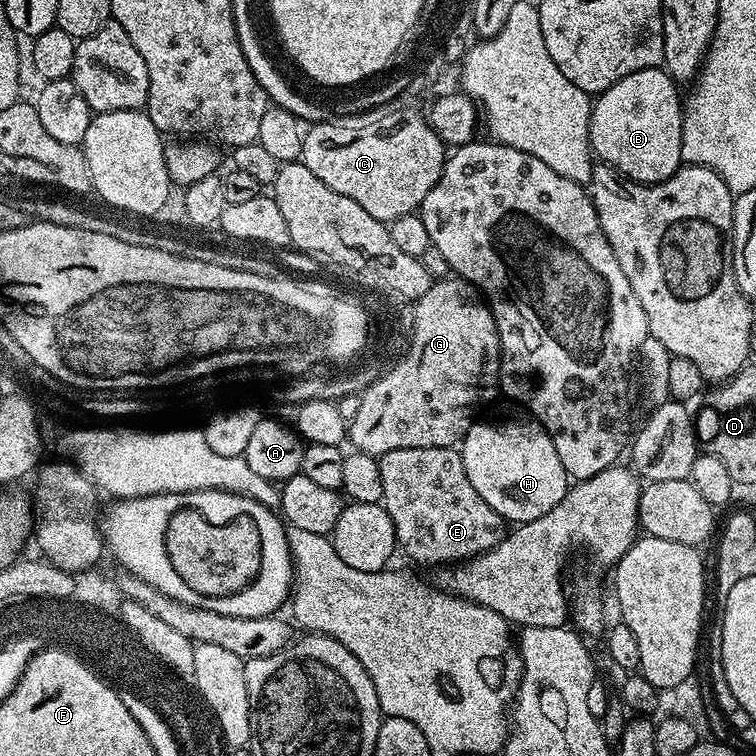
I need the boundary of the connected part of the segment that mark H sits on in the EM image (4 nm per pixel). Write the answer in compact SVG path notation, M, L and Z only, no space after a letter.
M528 420L473 423L458 448L470 486L478 490L480 497L499 516L516 526L534 522L534 518L542 518L542 514L550 514L570 487L569 474L562 466L562 458L558 458L558 450L554 450L548 431L539 423Z

